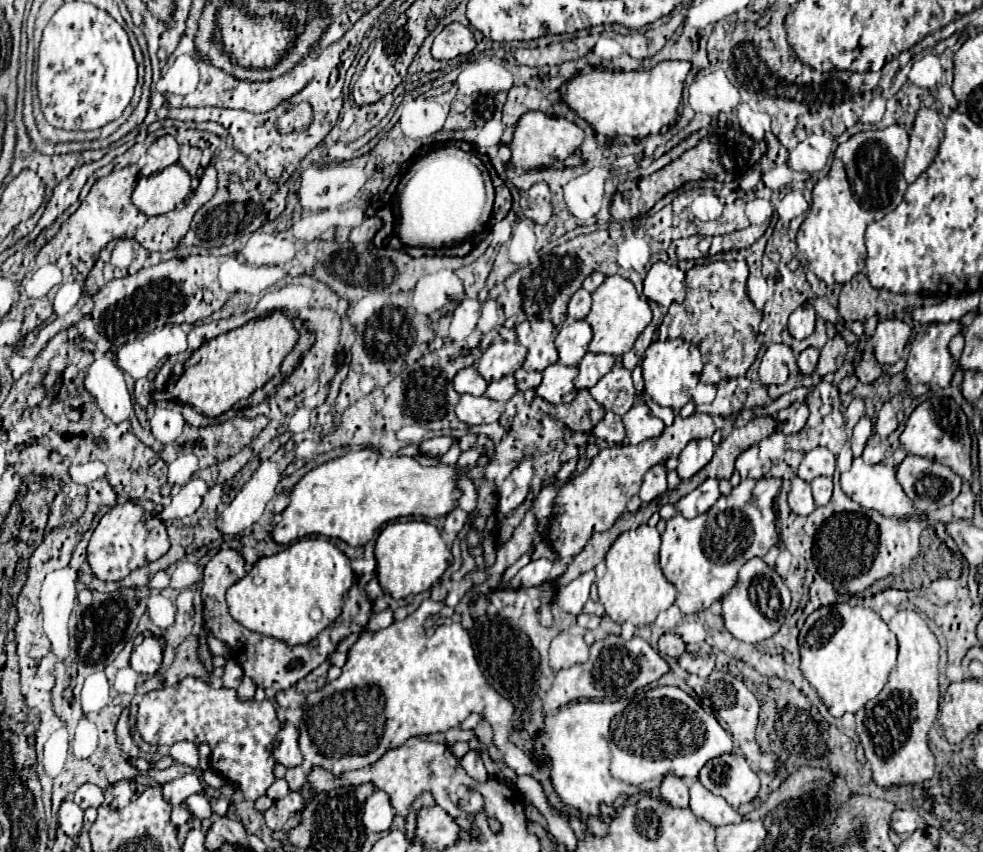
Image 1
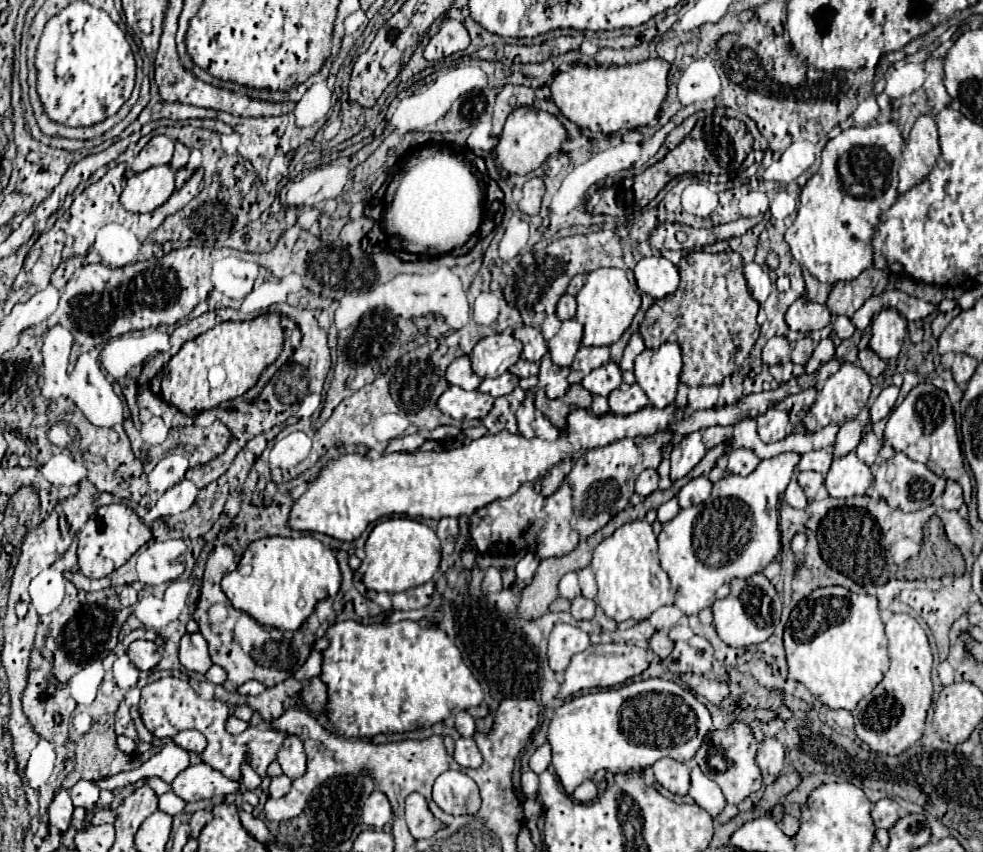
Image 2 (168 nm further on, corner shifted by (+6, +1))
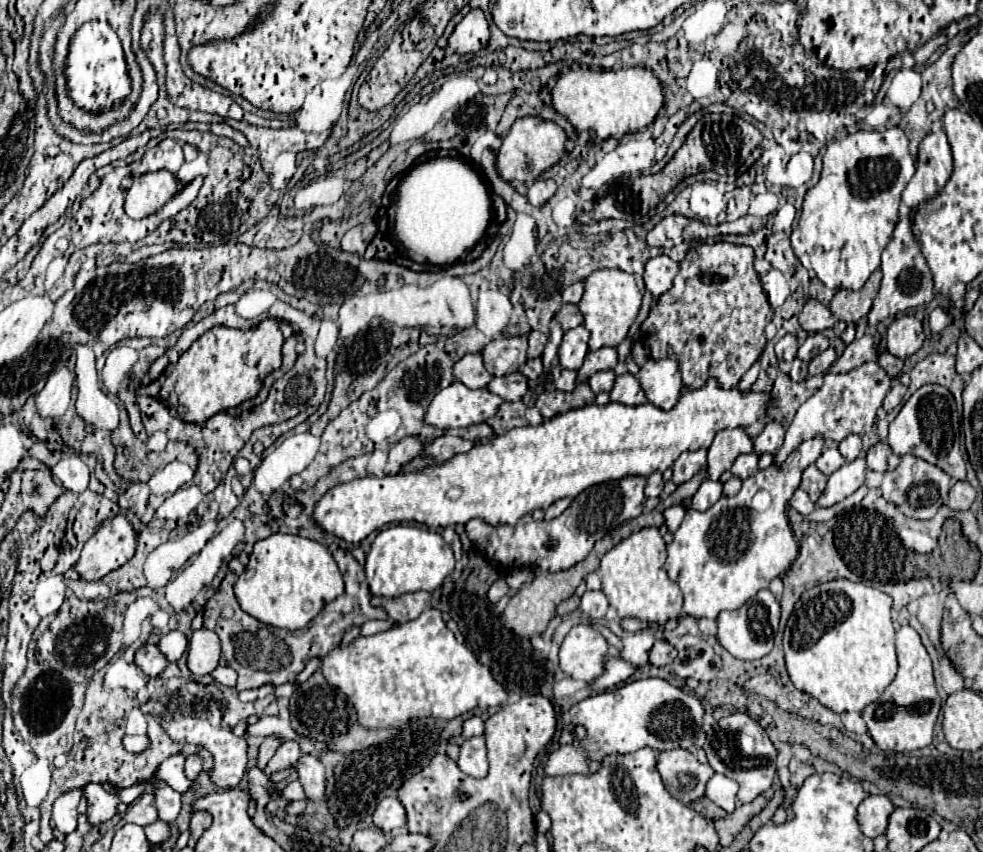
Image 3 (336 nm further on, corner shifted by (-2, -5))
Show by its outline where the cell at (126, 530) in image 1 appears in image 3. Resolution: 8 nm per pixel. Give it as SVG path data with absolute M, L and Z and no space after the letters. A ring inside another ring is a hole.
M124 515L106 521L82 547L74 569L86 581L98 581L122 567L136 551L136 533Z

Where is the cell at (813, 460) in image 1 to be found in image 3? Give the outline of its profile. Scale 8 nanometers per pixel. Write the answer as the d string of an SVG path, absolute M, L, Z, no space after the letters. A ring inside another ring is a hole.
M828 445L826 451L816 459L816 467L824 473L824 475L832 475L836 469L840 469L846 463L846 459L840 455L836 445Z

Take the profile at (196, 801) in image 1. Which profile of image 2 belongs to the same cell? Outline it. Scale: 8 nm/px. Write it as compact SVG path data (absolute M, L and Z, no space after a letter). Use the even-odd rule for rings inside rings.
M174 793L162 795L162 797L160 797L160 805L158 805L158 809L164 811L164 813L168 813L168 815L178 815L178 813L184 811L184 807L186 807L186 801L180 799L180 797L174 795Z

